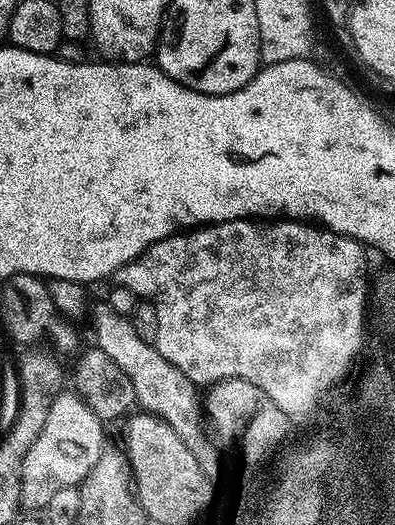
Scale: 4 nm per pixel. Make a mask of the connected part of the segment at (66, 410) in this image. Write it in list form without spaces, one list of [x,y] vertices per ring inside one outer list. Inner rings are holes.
[[[71,389],[61,390],[60,395],[50,404],[50,416],[46,425],[38,432],[38,440],[30,444],[26,460],[22,460],[20,500],[25,507],[42,508],[57,492],[67,486],[79,487],[86,480],[90,468],[106,453],[104,446],[105,423],[97,416],[79,394]]]

